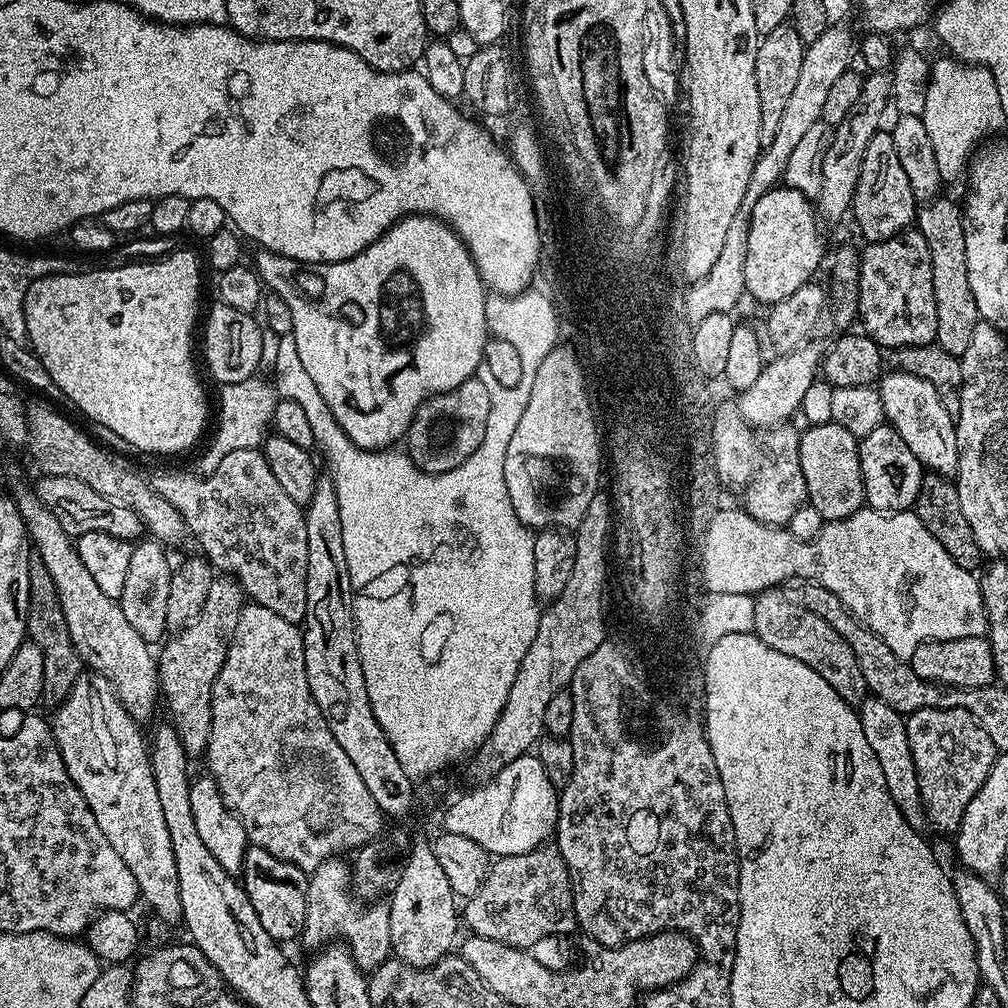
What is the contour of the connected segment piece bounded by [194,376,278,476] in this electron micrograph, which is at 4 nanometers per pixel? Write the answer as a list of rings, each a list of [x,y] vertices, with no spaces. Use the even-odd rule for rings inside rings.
[[[255,376],[238,383],[221,385],[218,402],[218,429],[215,430],[210,447],[198,458],[195,471],[199,475],[211,476],[226,455],[231,451],[259,447],[271,425],[274,406],[277,402],[275,387]]]

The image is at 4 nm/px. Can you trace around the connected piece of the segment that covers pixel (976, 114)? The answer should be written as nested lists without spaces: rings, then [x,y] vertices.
[[[955,58],[947,59],[931,61],[928,89],[926,90],[926,110],[923,115],[924,125],[938,161],[940,178],[944,182],[956,180],[959,176],[961,179],[965,175],[978,145],[988,138],[983,138],[983,136],[998,131],[1003,124],[1006,124],[1006,118],[1002,114],[1002,98],[998,98],[998,86],[994,82],[992,71],[979,62],[961,62]]]

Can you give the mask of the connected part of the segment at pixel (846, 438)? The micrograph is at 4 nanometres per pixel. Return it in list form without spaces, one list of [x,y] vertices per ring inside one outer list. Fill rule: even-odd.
[[[834,423],[805,429],[800,437],[800,465],[802,478],[806,478],[807,503],[818,510],[824,522],[841,520],[865,507],[858,438]]]

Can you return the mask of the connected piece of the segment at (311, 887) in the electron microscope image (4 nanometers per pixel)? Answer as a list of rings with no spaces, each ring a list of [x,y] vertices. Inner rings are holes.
[[[344,858],[322,862],[322,866],[310,873],[306,890],[306,922],[302,933],[305,946],[319,950],[335,941],[332,940],[335,936],[346,945],[361,970],[376,968],[392,956],[387,903],[361,902],[354,898],[350,891],[350,864]]]

